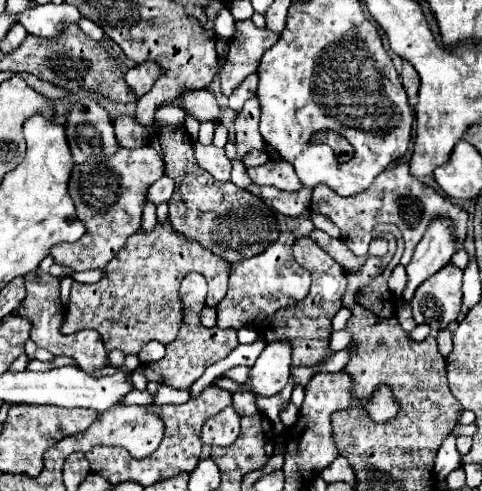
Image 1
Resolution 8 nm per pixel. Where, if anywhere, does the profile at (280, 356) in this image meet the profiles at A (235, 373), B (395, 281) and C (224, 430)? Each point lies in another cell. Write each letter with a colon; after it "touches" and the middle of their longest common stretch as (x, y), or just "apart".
A: touches (247, 376)
B: apart
C: apart

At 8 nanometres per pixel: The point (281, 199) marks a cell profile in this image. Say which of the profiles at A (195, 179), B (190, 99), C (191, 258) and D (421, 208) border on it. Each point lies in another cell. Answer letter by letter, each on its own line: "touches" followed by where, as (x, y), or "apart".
A: touches (266, 203)
B: apart
C: apart
D: touches (311, 199)

